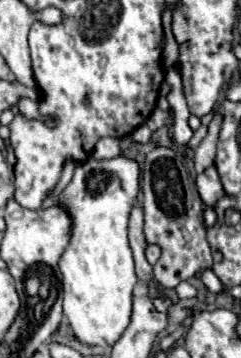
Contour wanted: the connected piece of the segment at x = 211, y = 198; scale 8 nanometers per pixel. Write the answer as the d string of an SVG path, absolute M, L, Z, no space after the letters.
M207 168L203 174L197 176L197 190L205 206L213 206L225 192L215 168Z

